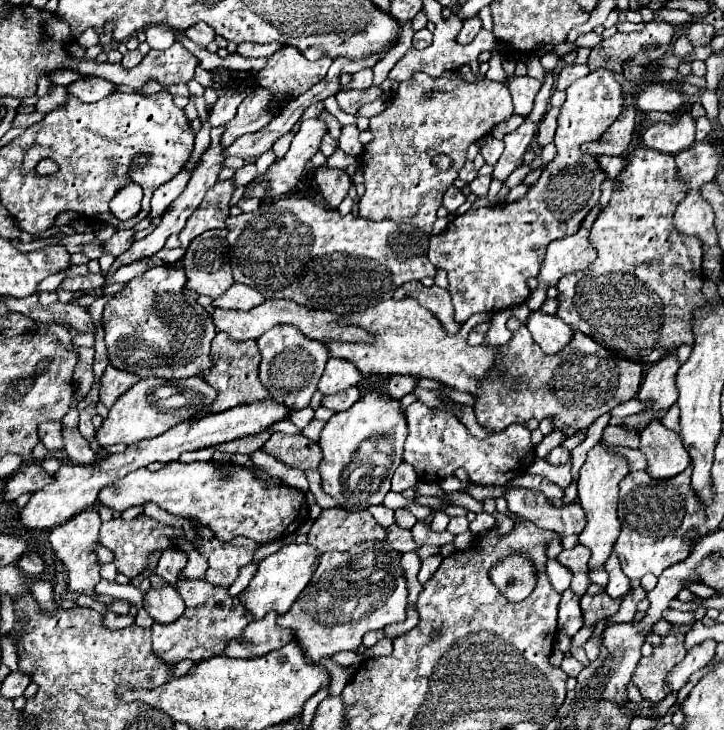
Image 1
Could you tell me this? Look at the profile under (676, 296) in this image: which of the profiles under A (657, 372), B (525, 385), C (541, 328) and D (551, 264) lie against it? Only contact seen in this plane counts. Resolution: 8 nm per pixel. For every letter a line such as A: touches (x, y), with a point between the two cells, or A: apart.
A: touches (662, 357)
B: touches (606, 347)
C: touches (564, 321)
D: touches (592, 248)

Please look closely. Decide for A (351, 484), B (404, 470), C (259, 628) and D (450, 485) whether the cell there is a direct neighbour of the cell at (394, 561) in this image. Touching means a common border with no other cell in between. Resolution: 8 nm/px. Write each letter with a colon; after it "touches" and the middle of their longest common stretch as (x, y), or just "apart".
A: apart
B: apart
C: touches (285, 627)
D: apart

